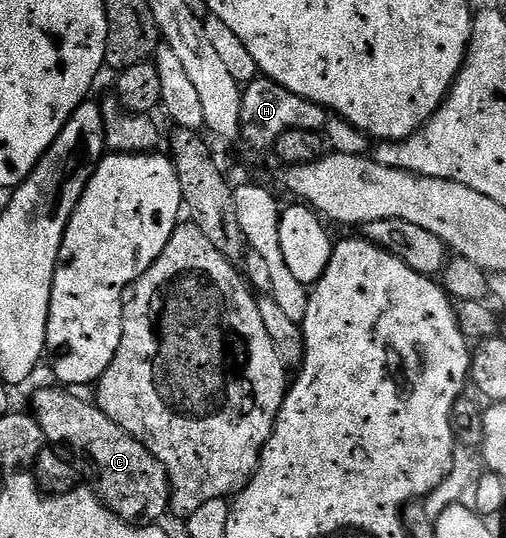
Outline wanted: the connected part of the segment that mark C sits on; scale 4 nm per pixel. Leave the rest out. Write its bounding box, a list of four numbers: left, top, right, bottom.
[32,387,170,521]

